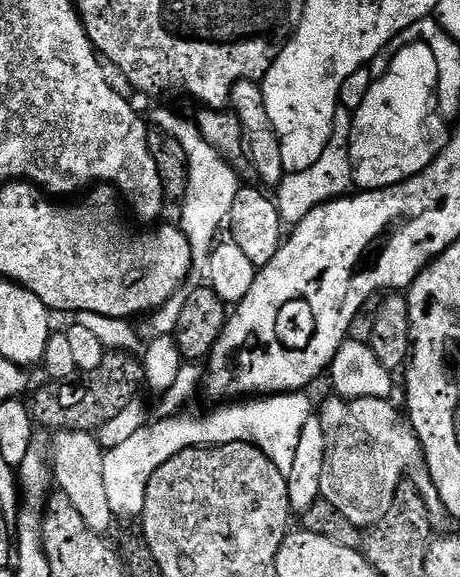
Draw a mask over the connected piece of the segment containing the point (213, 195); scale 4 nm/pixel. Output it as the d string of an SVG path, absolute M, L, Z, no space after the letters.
M156 111L152 115L151 122L157 123L159 130L171 139L177 139L188 158L188 192L185 193L180 211L178 226L190 242L191 273L185 283L185 288L174 295L156 311L151 312L141 323L138 330L140 336L151 341L162 336L173 336L178 325L178 318L182 315L182 308L186 305L189 291L196 291L200 287L209 286L211 278L212 248L217 242L216 230L225 226L230 209L234 205L234 197L239 193L242 186L241 180L236 180L237 168L224 159L217 151L205 141L191 118L179 119L172 111Z

